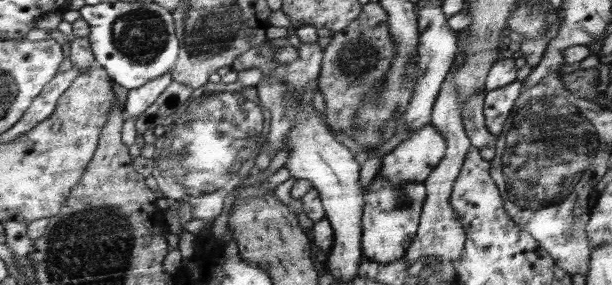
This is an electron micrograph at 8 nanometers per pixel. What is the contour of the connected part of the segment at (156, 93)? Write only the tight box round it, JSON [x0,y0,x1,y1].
[126,71,172,118]

